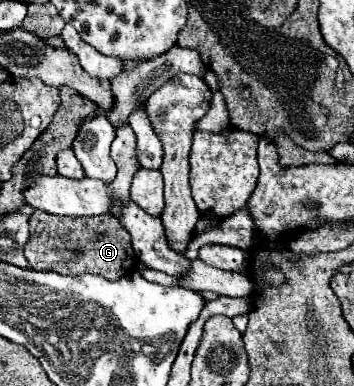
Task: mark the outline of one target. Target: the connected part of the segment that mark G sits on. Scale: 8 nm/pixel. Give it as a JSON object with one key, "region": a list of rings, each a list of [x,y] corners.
{"region":[[[35,211],[29,219],[33,223],[31,227],[31,239],[25,245],[25,257],[37,271],[55,271],[61,275],[81,275],[81,273],[97,273],[109,281],[117,281],[121,277],[127,277],[129,273],[137,271],[137,255],[131,247],[131,237],[127,229],[121,225],[121,221],[113,219],[111,215],[99,217],[57,217],[49,213]]]}

